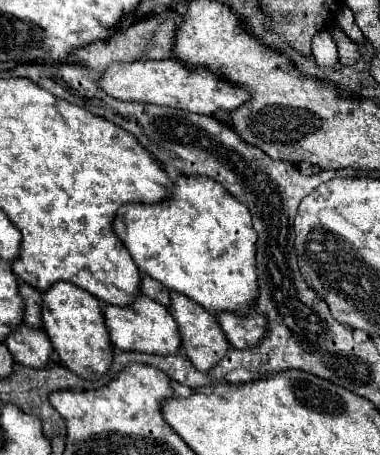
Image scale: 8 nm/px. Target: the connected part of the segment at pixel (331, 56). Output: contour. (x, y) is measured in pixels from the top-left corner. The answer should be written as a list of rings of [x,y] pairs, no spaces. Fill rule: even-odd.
[[[322,30],[314,36],[312,54],[320,68],[334,68],[338,64],[338,48],[336,48],[336,42],[328,30]]]

